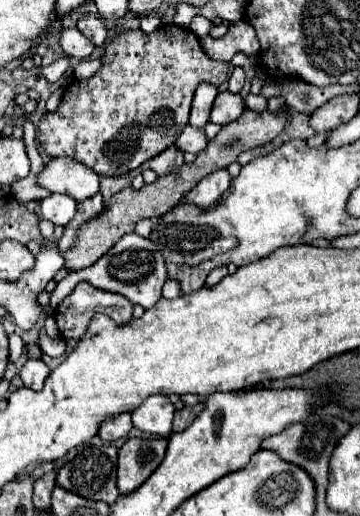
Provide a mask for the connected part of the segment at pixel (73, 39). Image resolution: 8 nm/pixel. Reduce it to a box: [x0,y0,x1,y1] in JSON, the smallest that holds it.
[59,27,95,59]

